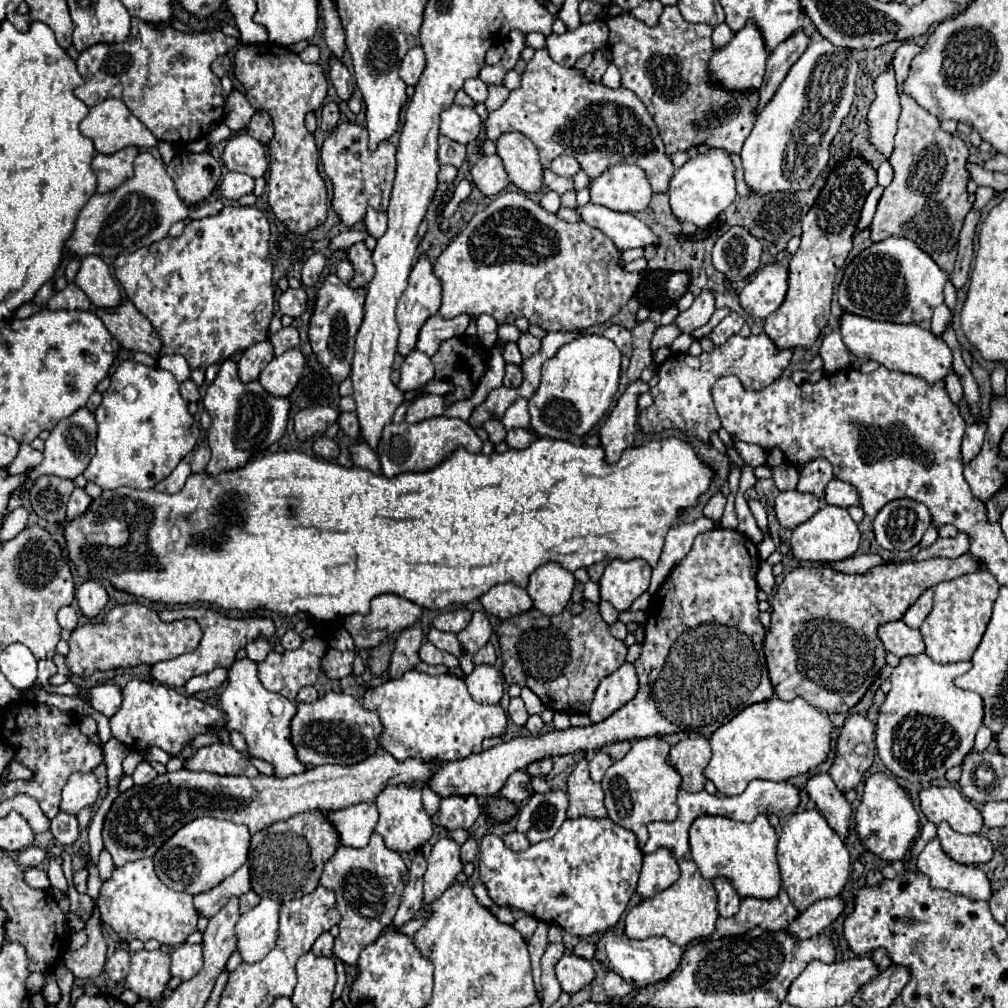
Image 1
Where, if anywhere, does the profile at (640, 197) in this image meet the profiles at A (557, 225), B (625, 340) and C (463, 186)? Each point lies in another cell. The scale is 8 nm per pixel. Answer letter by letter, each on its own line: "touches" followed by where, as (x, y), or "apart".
A: apart
B: apart
C: apart

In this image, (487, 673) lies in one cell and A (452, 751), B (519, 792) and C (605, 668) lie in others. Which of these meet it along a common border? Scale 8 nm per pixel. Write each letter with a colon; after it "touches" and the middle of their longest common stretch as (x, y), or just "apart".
A: touches (473, 698)
B: apart
C: touches (500, 674)

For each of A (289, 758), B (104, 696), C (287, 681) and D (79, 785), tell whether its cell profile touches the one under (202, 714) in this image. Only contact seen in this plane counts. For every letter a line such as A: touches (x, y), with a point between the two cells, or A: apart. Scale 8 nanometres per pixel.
A: touches (224, 717)
B: touches (119, 704)
C: apart
D: apart

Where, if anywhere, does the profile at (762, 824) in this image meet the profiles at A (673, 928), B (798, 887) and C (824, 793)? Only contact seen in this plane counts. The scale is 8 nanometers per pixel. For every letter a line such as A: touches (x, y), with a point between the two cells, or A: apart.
A: touches (698, 869)
B: touches (777, 860)
C: apart

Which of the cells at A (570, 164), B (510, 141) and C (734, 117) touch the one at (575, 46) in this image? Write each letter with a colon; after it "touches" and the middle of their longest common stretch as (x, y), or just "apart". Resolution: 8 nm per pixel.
A: apart
B: apart
C: touches (608, 31)

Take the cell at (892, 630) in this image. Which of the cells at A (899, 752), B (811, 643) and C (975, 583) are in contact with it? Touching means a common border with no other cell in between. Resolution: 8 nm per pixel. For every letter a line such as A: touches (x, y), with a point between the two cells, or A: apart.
A: touches (912, 654)
B: touches (879, 637)
C: touches (923, 640)

